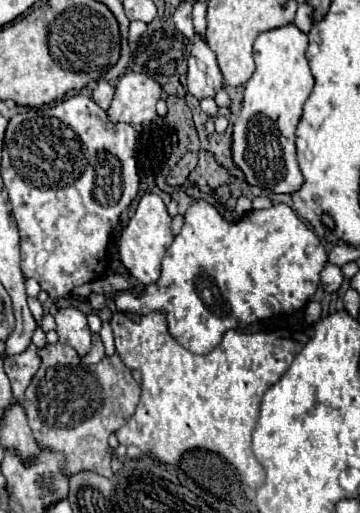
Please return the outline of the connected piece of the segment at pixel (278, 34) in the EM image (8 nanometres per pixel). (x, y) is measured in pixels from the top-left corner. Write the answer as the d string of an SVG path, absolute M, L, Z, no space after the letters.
M293 23L265 31L255 39L255 45L253 45L255 73L245 83L243 109L241 109L237 123L233 125L233 161L245 173L247 181L255 183L255 181L261 181L261 177L257 177L257 169L253 169L255 149L249 141L251 119L255 119L255 115L265 115L271 121L271 133L277 139L277 143L281 145L281 151L285 155L285 163L283 163L285 177L281 181L273 181L273 185L269 185L273 189L273 193L293 193L303 183L303 175L299 173L299 165L295 161L295 125L299 123L303 103L307 101L307 97L313 89L313 83L315 83L313 75L309 71L307 59L305 59L307 43L309 43L307 35L303 31L299 31Z

